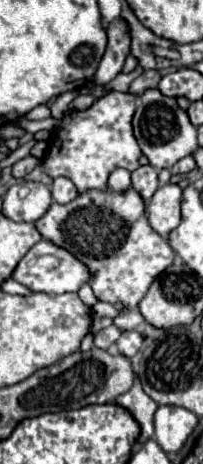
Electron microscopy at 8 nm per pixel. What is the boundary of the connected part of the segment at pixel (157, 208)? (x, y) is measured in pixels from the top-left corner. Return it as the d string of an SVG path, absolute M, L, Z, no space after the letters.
M166 183L160 185L152 199L148 201L150 225L162 237L168 237L168 233L180 223L180 199L182 199L180 185Z

